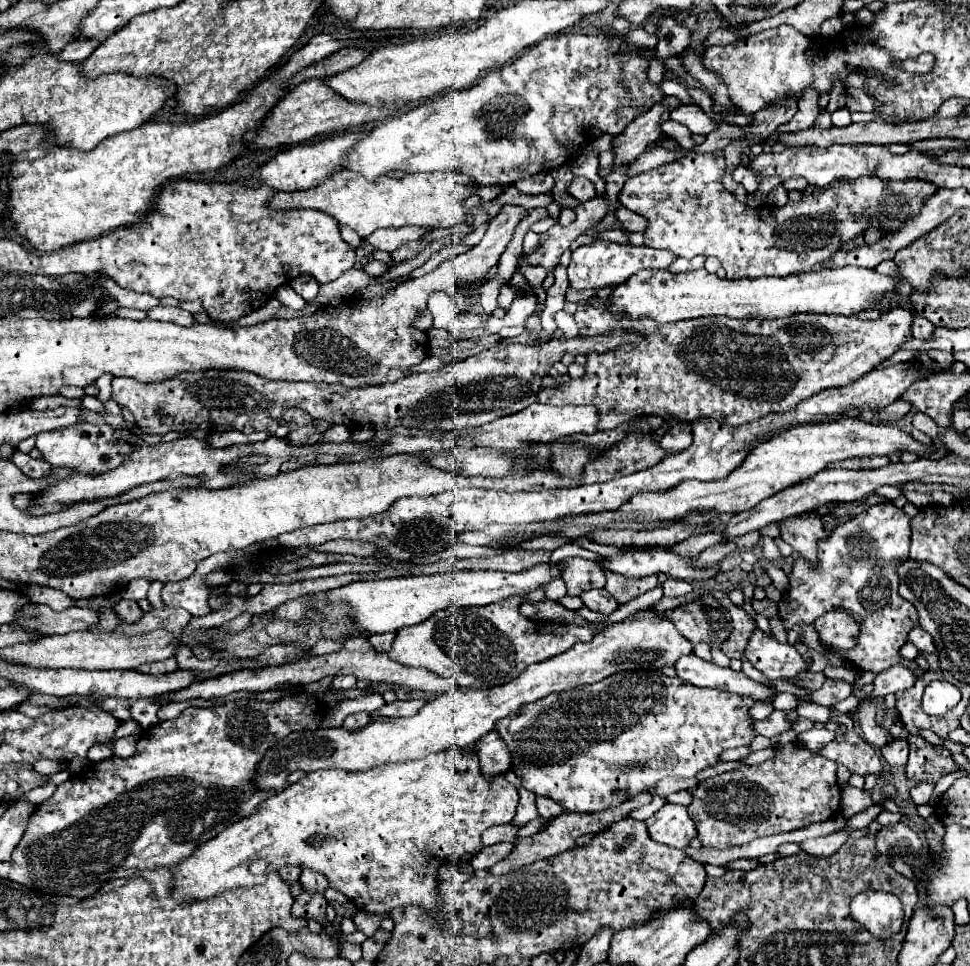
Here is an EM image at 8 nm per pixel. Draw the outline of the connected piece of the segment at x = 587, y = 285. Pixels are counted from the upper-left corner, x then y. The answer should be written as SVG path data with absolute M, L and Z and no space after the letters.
M597 239L591 245L583 245L583 255L573 253L571 263L567 267L569 271L569 289L573 291L587 291L587 289L599 289L607 285L619 285L627 281L631 275L635 275L641 269L667 269L677 257L667 251L657 251L651 247L635 247L635 245L619 245L613 241Z

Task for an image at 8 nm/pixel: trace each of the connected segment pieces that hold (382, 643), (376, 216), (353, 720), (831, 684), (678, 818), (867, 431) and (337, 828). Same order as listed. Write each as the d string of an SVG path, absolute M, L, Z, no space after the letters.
M381 633L381 635L375 635L375 637L369 637L369 643L377 651L389 651L391 645L393 645L393 639L395 639L395 633Z
M341 171L313 189L295 193L275 193L273 199L267 203L267 209L317 209L331 215L339 225L351 227L361 239L367 239L379 227L455 227L465 221L463 201L475 193L475 183L469 177L451 171L415 173L403 179L383 177L377 183L369 183L365 177L357 173Z
M353 713L353 715L349 715L349 717L343 721L343 729L347 729L347 731L357 731L357 729L365 727L369 721L371 721L371 715L369 715L369 713Z
M825 679L823 687L819 691L811 693L811 701L819 703L819 705L825 705L825 707L831 707L837 701L847 699L851 693L853 693L851 683L847 683L843 679Z
M665 803L657 813L645 819L645 825L651 839L675 849L687 847L689 841L697 835L695 823L687 815L687 807L673 803Z
M839 419L833 423L823 425L805 425L791 431L781 433L779 437L773 437L765 441L765 445L755 447L749 457L739 465L735 471L731 471L721 481L683 481L675 489L669 489L665 493L639 493L631 501L627 501L619 511L615 513L597 513L597 515L585 515L585 517L573 517L565 523L571 525L593 525L593 527L605 527L609 523L619 523L625 519L645 523L649 527L655 527L661 521L667 519L679 519L685 517L691 511L715 511L715 513L739 513L745 509L751 509L759 501L791 487L799 485L799 481L805 481L807 477L813 477L819 471L825 471L829 463L851 459L851 457L891 457L901 453L911 453L919 459L931 457L939 447L935 443L921 443L913 439L909 433L893 427L893 425L869 425L859 419Z
M447 749L447 751L439 751L439 753L431 753L423 759L415 759L415 761L405 761L405 763L395 763L395 765L379 765L375 769L367 769L367 771L359 771L359 773L347 773L343 769L319 769L313 773L307 773L303 779L299 779L297 783L285 787L279 795L269 797L267 801L263 801L263 805L259 805L259 809L251 815L245 817L241 821L237 821L235 825L231 825L229 829L225 829L223 833L219 833L217 837L213 837L211 841L207 841L205 845L199 845L195 849L195 853L179 863L175 867L175 897L179 897L179 901L187 901L187 899L205 899L205 897L215 897L227 889L235 889L235 887L251 887L257 885L261 881L261 875L265 877L267 873L253 873L251 865L255 861L265 861L265 871L277 871L283 865L301 865L301 867L309 867L315 869L319 873L323 873L329 881L329 887L341 891L347 899L351 899L353 903L357 903L357 907L361 911L367 913L389 913L391 909L397 907L419 907L423 909L429 919L433 919L433 923L437 927L449 927L449 911L445 911L445 905L439 897L439 867L443 863L471 863L471 859L475 857L475 853L479 853L483 849L483 841L481 835L485 829L489 829L491 825L501 825L501 823L511 823L515 817L515 807L517 807L519 795L517 789L505 779L505 773L499 775L483 775L479 769L479 757L477 753L465 751L461 753L461 749Z

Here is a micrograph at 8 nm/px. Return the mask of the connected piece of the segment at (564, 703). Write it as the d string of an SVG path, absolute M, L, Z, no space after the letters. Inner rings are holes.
M637 669L615 673L593 685L579 685L557 695L547 695L521 707L519 715L509 717L507 725L499 723L499 731L513 755L511 769L519 775L525 789L531 789L535 795L551 797L569 811L595 813L617 807L653 789L663 777L695 777L699 771L717 765L725 749L751 745L757 737L755 729L751 729L751 721L755 719L749 713L755 703L751 697L739 697L737 693L687 685L679 681L679 677L663 675L663 671ZM631 761L637 761L641 771L635 769L623 775L615 767L617 763Z

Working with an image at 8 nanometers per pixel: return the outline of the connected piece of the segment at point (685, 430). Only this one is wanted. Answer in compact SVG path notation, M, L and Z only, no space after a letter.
M679 425L665 433L665 437L659 441L661 449L667 451L667 455L681 453L687 445L691 445L691 425Z

